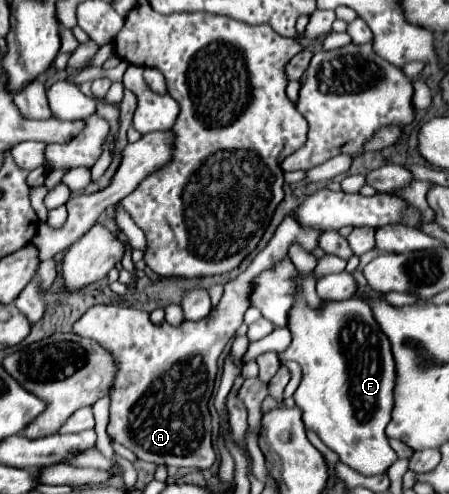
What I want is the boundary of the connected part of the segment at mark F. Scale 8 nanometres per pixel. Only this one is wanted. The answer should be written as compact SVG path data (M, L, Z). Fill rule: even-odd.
M296 293L294 305L288 311L288 329L292 341L286 351L280 353L280 361L292 359L302 367L302 383L294 393L296 405L302 409L302 419L308 429L314 429L320 439L340 455L340 461L362 475L380 475L398 459L394 449L388 445L384 429L394 409L394 387L396 387L396 365L390 351L390 341L382 333L372 309L362 299L344 301L322 301L320 307L310 307L306 299Z

